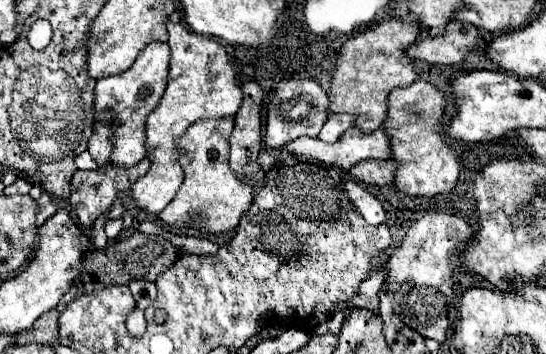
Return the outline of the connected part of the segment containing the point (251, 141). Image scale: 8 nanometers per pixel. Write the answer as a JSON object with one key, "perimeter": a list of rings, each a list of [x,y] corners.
{"perimeter":[[[244,82],[242,92],[244,92],[244,102],[236,114],[234,130],[230,134],[230,146],[232,146],[230,168],[234,168],[238,176],[250,174],[254,186],[258,186],[262,184],[264,178],[264,170],[256,160],[262,150],[260,110],[262,110],[266,90],[260,88],[260,84],[256,82]]]}

